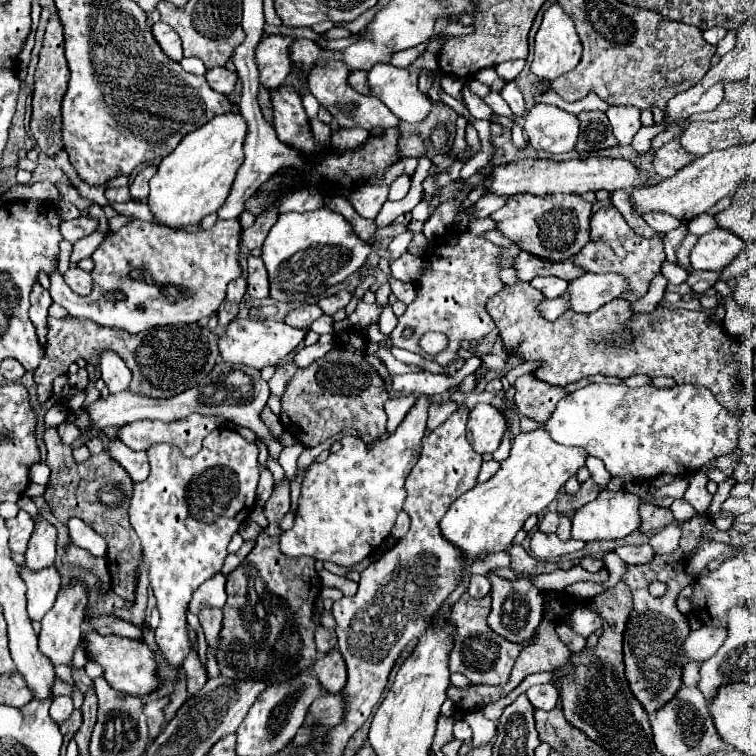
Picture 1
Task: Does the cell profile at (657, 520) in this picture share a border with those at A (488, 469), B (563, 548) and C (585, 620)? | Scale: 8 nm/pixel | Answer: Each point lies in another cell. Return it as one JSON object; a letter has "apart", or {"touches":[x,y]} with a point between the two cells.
{"A":"apart","B":"apart","C":"apart"}

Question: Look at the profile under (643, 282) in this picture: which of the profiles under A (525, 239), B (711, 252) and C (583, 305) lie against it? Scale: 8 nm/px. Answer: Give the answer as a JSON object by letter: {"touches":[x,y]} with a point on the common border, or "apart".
{"A":{"touches":[588,237]},"B":"apart","C":{"touches":[613,273]}}

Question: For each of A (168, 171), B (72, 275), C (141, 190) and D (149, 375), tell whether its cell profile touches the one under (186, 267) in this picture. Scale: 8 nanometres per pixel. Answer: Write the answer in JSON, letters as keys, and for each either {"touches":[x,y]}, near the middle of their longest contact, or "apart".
{"A":{"touches":[170,227]},"B":{"touches":[75,291]},"C":"apart","D":{"touches":[125,329]}}

